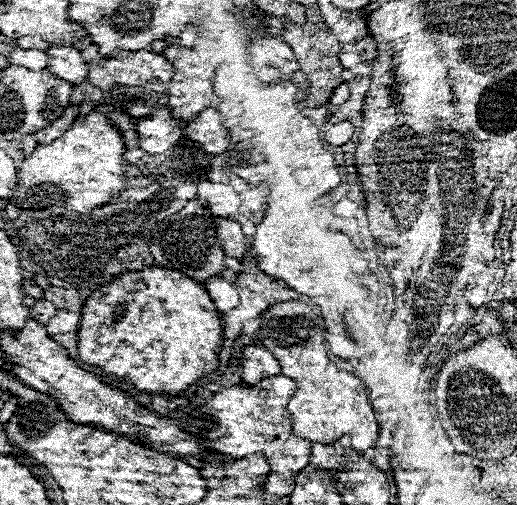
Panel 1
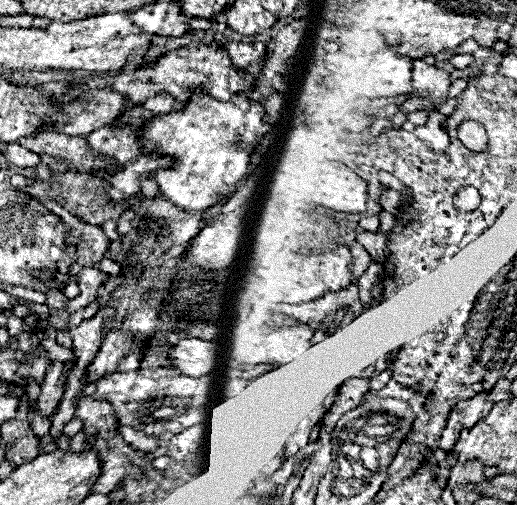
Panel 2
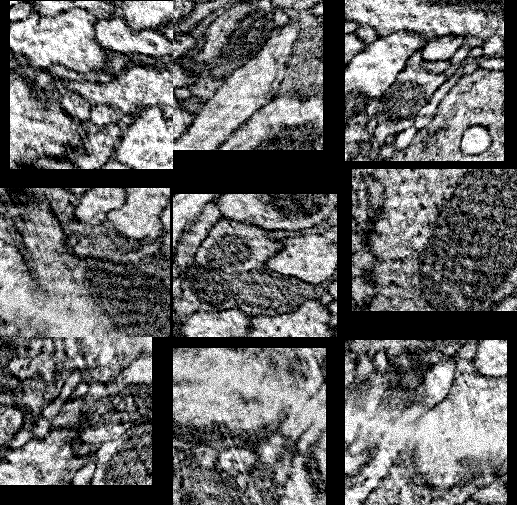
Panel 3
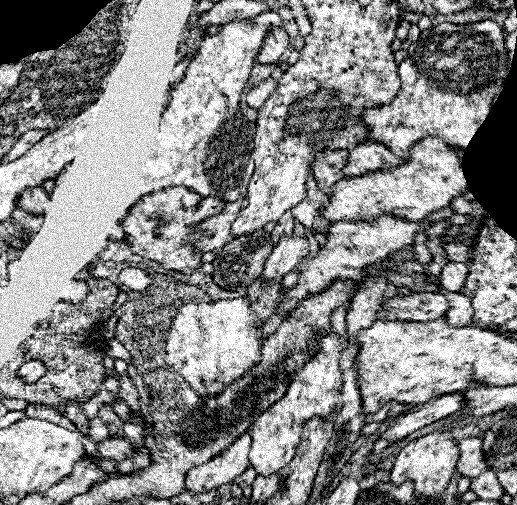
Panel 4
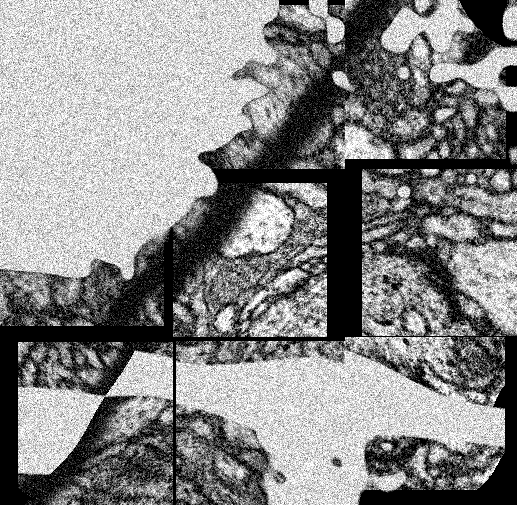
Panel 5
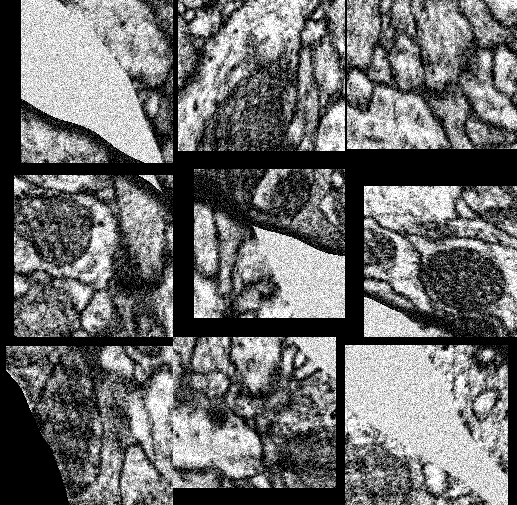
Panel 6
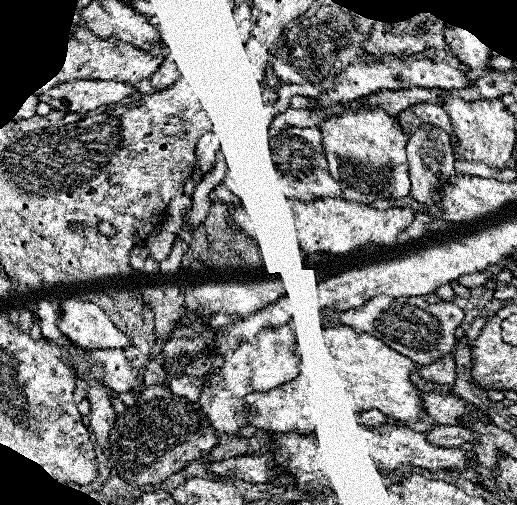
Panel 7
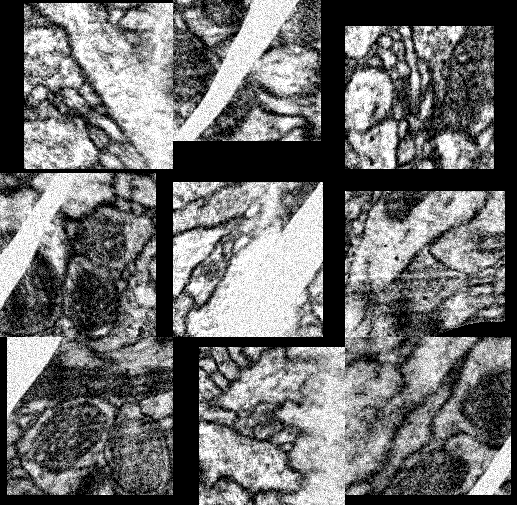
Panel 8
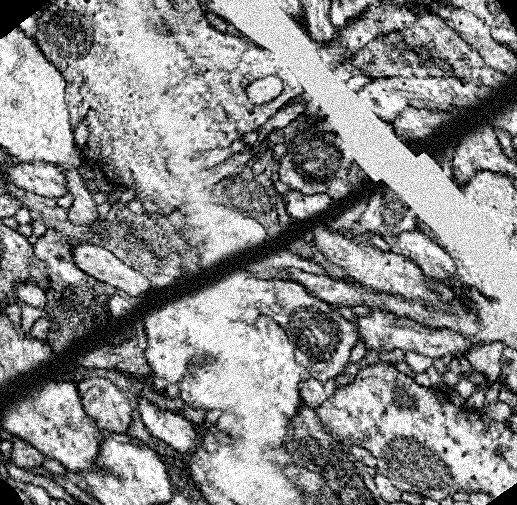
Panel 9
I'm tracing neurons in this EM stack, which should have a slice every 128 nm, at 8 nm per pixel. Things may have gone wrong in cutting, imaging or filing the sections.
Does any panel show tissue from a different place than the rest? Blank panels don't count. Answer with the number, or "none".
1

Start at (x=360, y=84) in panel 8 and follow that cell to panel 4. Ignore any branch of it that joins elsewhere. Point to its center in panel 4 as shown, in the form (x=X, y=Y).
(x=346, y=64)

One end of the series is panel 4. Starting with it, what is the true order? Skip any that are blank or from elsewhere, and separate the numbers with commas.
4, 5, 9, 7, 2, 3, 8, 6

